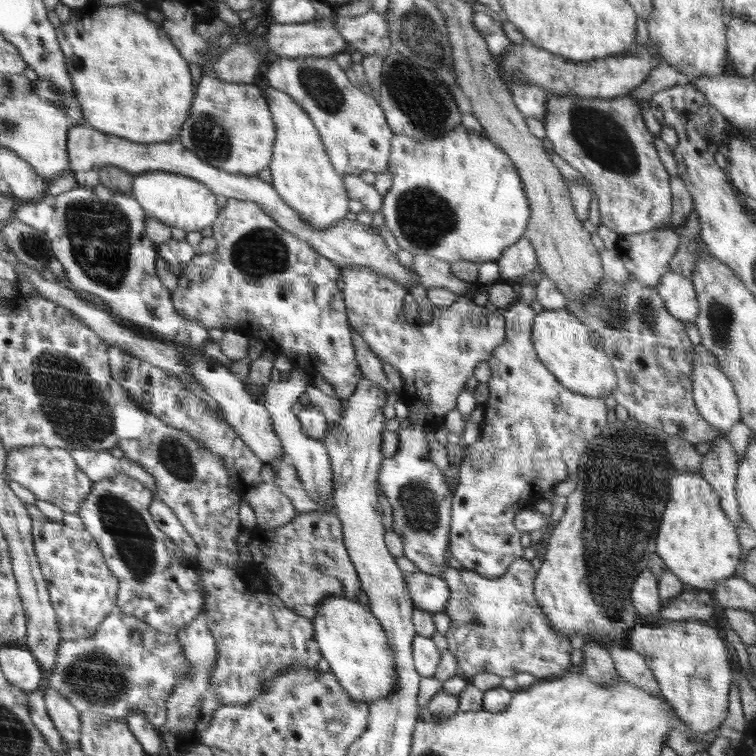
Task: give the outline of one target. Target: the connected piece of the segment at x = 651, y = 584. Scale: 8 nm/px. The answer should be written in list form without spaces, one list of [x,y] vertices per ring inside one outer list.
[[[644,569],[636,577],[632,585],[631,598],[637,614],[643,614],[644,616],[658,615],[661,605],[658,579],[650,569]]]

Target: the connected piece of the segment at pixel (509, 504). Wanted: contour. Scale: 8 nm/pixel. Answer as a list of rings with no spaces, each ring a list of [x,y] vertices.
[[[519,298],[502,311],[505,316],[505,339],[489,356],[491,368],[488,379],[489,397],[484,403],[483,421],[478,441],[466,446],[465,457],[459,468],[458,486],[453,490],[451,502],[450,540],[448,557],[453,557],[466,568],[496,578],[522,557],[524,547],[520,531],[513,520],[516,514],[530,509],[532,503],[543,500],[544,491],[568,478],[577,480],[577,468],[586,447],[596,439],[608,423],[608,412],[602,397],[581,395],[570,390],[540,362],[531,334],[536,312]]]

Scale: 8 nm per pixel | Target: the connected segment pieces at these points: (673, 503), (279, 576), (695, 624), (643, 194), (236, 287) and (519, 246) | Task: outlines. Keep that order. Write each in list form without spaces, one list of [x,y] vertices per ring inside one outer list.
[[[681,472],[670,479],[669,501],[661,518],[655,552],[667,568],[694,589],[713,590],[714,583],[736,574],[740,562],[740,542],[736,526],[720,509],[720,497],[700,472]]]
[[[332,512],[296,513],[292,521],[272,530],[255,528],[248,548],[264,579],[266,591],[280,597],[286,607],[307,619],[314,619],[316,605],[330,595],[358,600],[359,578],[344,546],[339,518]]]
[[[704,619],[670,621],[660,626],[636,624],[626,634],[625,645],[644,658],[646,666],[652,671],[660,686],[660,696],[673,707],[677,719],[695,733],[694,737],[688,736],[690,741],[703,738],[704,734],[720,728],[721,721],[727,716],[733,678],[726,642],[714,627],[708,625]]]
[[[548,93],[548,111],[543,123],[546,138],[553,144],[553,152],[580,172],[598,197],[601,226],[605,226],[621,237],[658,231],[661,227],[671,225],[672,198],[669,186],[671,176],[660,161],[654,145],[655,135],[648,131],[642,118],[640,104],[634,97],[626,95],[600,99]]]
[[[228,199],[226,206],[219,210],[212,229],[212,237],[217,242],[216,250],[194,255],[179,276],[178,287],[171,292],[176,311],[200,322],[208,330],[232,329],[242,336],[270,342],[270,346],[278,350],[278,355],[296,362],[310,362],[316,374],[324,376],[324,380],[334,388],[338,399],[345,400],[352,396],[362,378],[362,371],[355,359],[343,292],[336,285],[342,267],[324,258],[304,240],[285,232],[258,204],[249,201]]]
[[[526,237],[504,249],[496,263],[501,280],[516,279],[540,269],[536,252]]]

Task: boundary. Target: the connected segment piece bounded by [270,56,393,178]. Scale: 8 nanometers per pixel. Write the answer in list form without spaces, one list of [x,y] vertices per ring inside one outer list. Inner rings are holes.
[[[314,56],[279,58],[274,62],[270,77],[272,88],[292,96],[296,103],[308,113],[320,133],[320,139],[322,139],[332,167],[338,175],[344,178],[344,176],[350,175],[361,176],[367,171],[376,174],[387,171],[393,132],[388,126],[382,107],[378,104],[375,96],[352,86],[346,72],[339,64],[336,64],[334,58]]]

